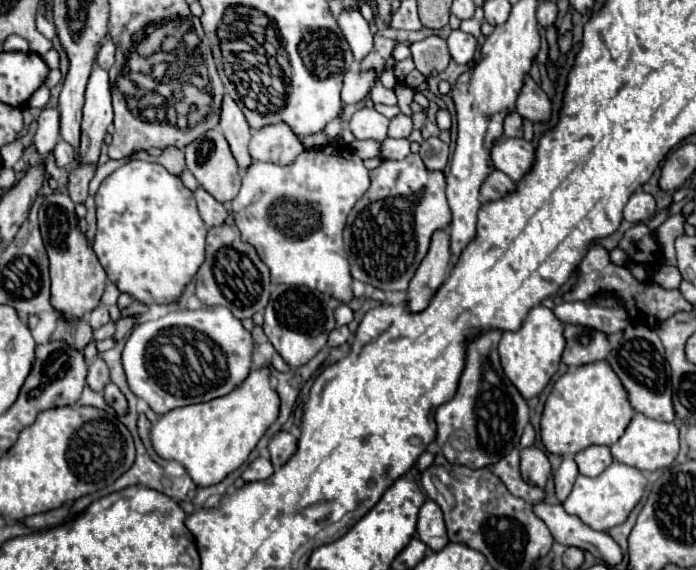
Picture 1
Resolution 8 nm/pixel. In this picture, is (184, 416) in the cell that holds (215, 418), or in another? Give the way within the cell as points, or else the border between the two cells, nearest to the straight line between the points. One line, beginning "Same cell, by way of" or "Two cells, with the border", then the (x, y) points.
Same cell, by way of (200, 406)

